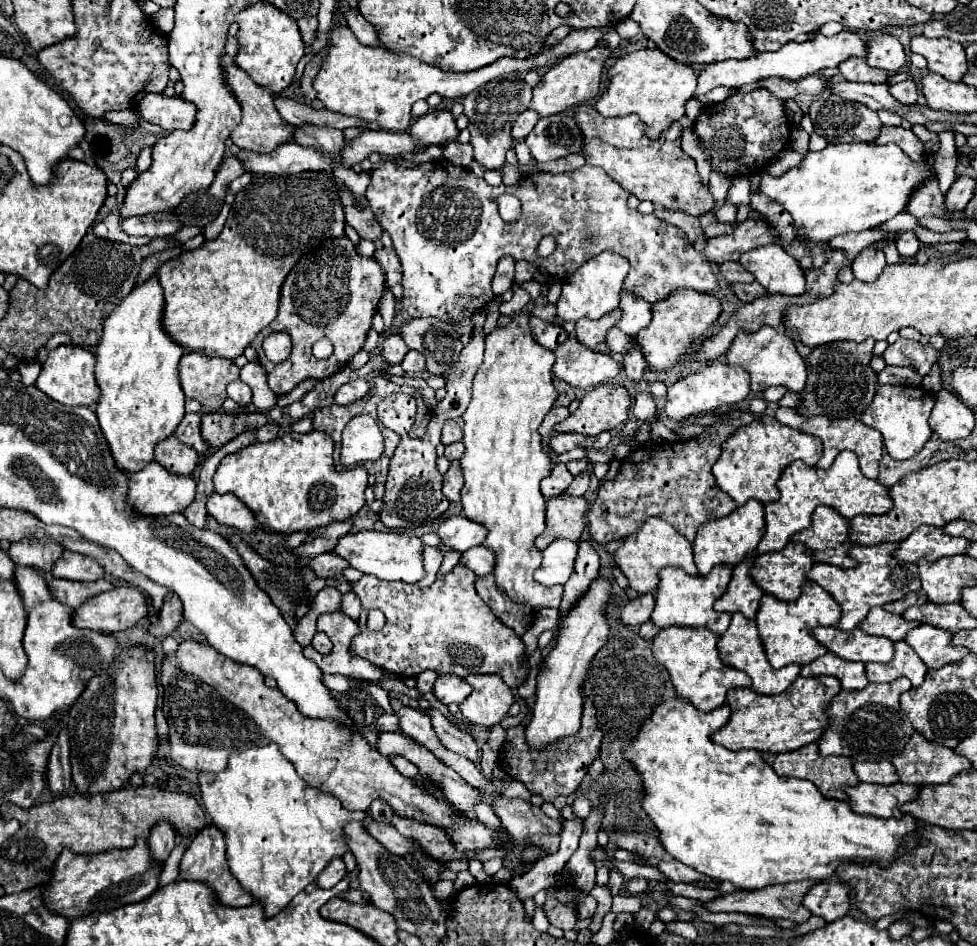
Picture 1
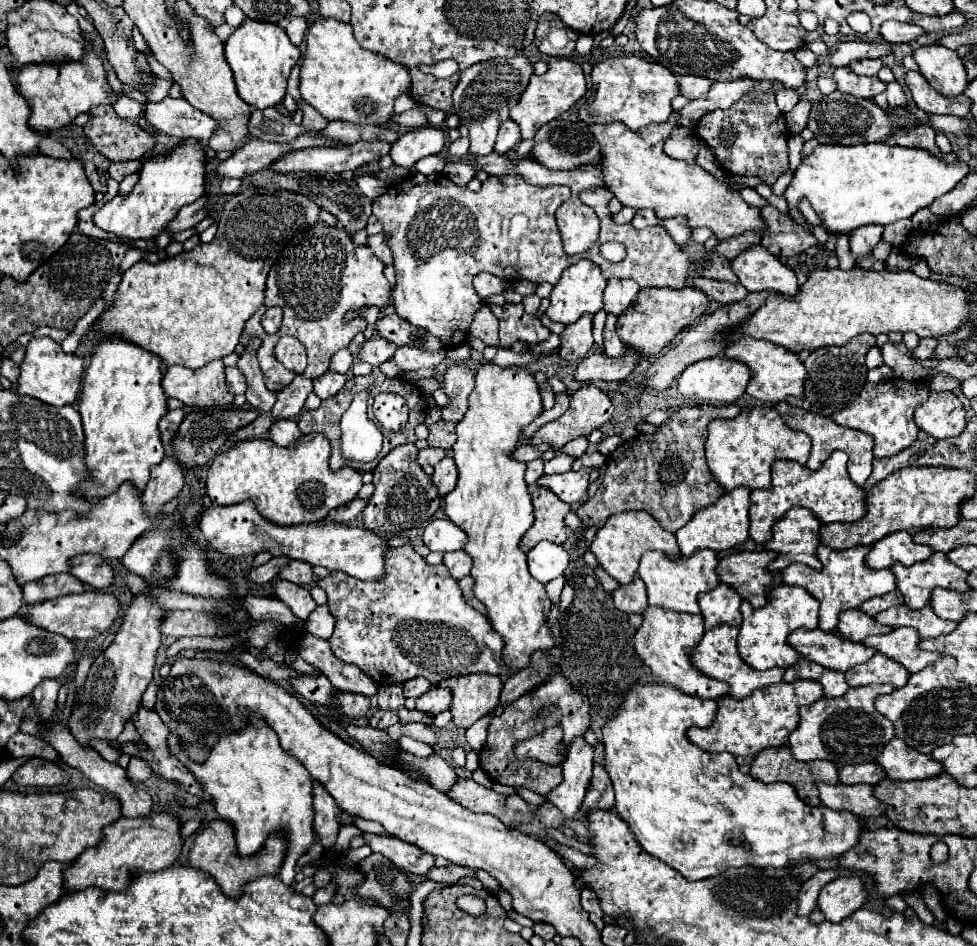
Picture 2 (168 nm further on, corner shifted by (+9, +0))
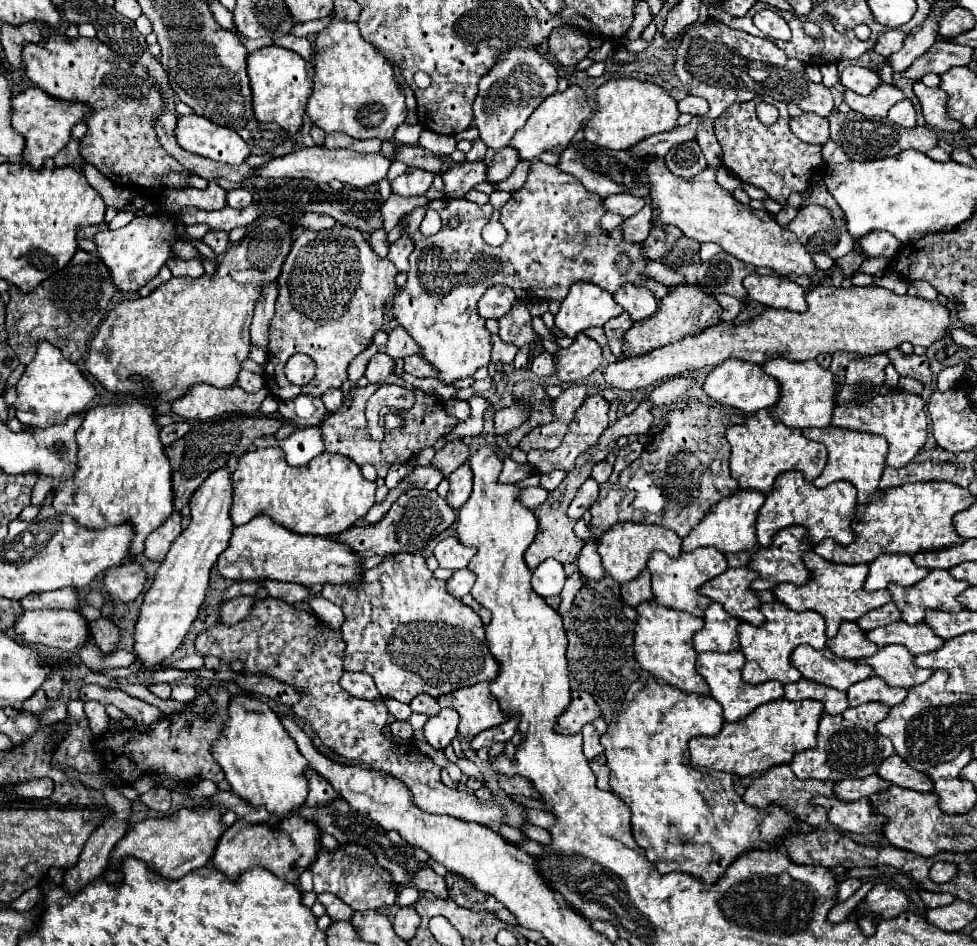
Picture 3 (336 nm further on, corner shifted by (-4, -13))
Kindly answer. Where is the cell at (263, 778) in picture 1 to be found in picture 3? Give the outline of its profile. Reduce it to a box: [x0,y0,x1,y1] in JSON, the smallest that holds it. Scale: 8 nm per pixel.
[211,695,309,819]

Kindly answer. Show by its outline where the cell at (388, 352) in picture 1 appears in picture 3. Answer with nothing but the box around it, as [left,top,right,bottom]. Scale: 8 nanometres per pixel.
[365,353,393,383]

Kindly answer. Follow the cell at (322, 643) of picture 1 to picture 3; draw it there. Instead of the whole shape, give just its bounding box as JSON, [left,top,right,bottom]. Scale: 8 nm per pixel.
[341,673,383,701]

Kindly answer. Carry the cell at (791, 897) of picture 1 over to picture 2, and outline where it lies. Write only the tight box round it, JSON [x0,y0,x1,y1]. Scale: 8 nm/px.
[798,870,838,916]

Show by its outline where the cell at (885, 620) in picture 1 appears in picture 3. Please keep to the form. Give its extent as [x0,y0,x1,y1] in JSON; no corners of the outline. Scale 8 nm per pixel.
[827,621,879,659]

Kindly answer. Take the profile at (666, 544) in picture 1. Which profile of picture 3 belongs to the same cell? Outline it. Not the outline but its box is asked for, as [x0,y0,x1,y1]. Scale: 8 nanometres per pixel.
[597,523,681,585]

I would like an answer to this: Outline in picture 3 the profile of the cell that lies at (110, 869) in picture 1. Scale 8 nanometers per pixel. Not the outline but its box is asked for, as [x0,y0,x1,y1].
[107,807,225,885]

